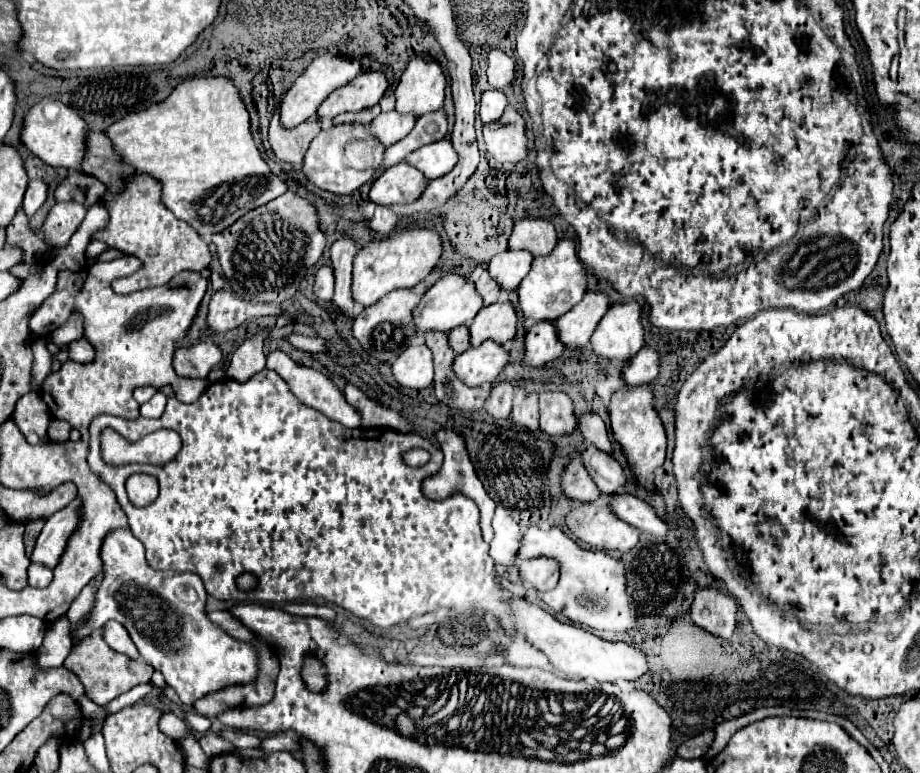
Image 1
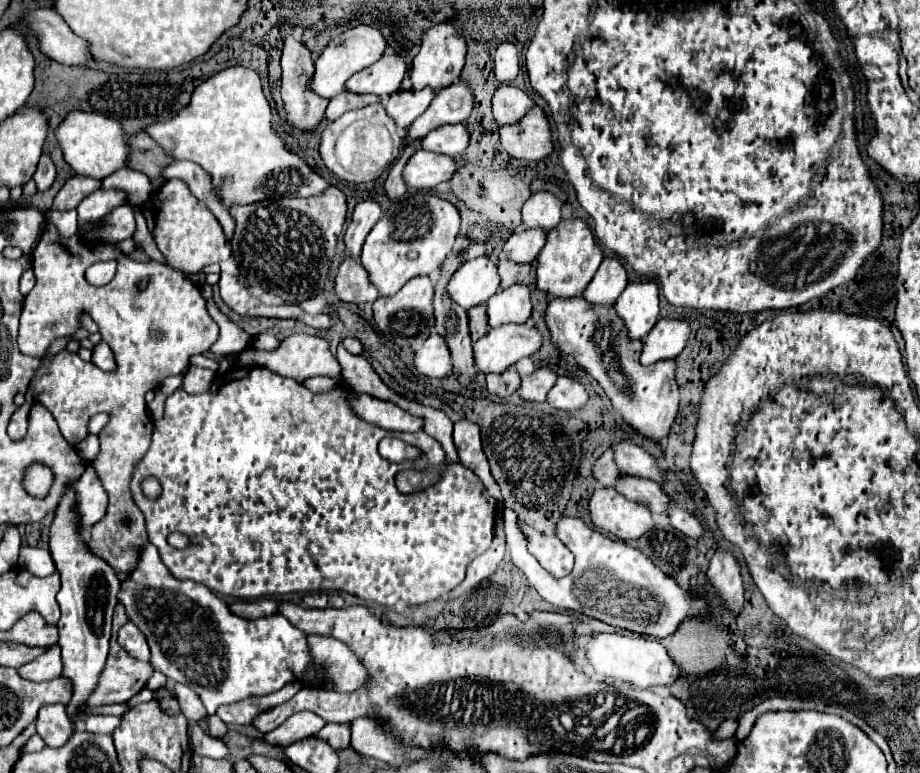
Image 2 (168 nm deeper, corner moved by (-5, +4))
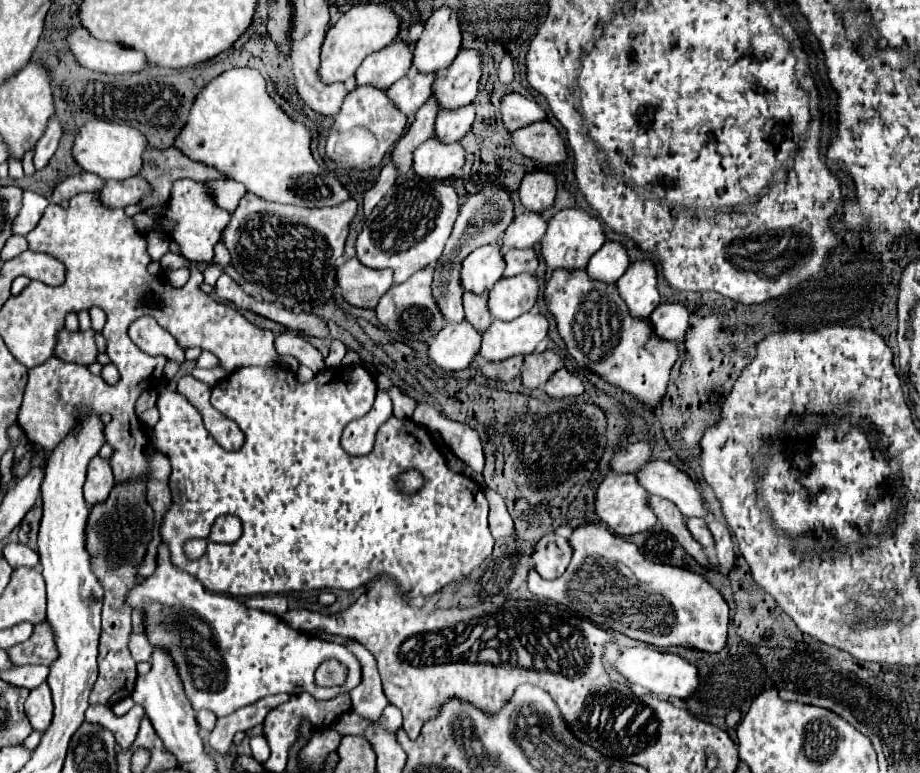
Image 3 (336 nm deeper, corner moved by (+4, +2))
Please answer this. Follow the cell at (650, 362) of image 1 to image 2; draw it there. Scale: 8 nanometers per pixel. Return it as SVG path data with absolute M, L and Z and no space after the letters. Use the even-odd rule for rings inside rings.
M658 320L654 330L644 338L640 364L650 366L662 360L674 360L690 336L690 326L684 320Z

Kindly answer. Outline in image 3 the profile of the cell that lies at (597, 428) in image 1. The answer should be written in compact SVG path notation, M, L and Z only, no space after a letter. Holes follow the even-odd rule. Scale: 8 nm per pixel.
M651 460L637 470L637 478L655 496L671 500L683 516L705 518L709 514L693 478L669 462Z

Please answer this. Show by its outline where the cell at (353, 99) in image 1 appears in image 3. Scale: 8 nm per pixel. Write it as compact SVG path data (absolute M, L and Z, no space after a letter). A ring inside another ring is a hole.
M397 38L389 46L369 54L357 70L357 84L371 84L387 90L399 78L407 76L413 62L413 46Z

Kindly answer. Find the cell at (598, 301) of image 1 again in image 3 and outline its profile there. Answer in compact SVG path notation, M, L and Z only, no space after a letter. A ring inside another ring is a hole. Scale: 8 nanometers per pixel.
M607 240L589 260L587 264L587 272L591 278L595 280L603 280L603 282L617 282L625 270L629 266L629 256L627 250L621 242L611 242Z

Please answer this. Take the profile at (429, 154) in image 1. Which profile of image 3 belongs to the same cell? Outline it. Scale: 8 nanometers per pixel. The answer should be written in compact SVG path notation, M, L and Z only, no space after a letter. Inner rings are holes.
M467 104L457 110L439 112L437 122L435 122L435 136L445 144L457 142L471 130L473 120L475 120L473 104Z

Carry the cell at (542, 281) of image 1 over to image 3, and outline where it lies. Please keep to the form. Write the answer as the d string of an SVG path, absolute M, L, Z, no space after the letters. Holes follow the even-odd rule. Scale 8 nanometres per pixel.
M567 208L567 210L557 212L549 220L549 228L541 240L541 258L545 260L549 270L583 268L587 266L589 258L603 246L603 242L605 242L605 232L599 218L595 218L593 214L581 208Z

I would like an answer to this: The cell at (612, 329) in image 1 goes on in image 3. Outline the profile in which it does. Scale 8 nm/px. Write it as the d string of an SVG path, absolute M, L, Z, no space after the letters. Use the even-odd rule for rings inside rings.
M653 260L631 262L621 280L617 280L617 288L635 318L649 318L653 308L661 302L657 292L657 268Z

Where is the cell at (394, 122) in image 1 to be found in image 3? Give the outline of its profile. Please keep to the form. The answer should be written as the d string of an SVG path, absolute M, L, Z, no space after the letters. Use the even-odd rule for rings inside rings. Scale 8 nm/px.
M411 72L409 76L397 80L389 90L389 98L401 108L401 112L409 118L415 116L415 112L427 102L431 96L433 80L437 74L423 74L423 72Z

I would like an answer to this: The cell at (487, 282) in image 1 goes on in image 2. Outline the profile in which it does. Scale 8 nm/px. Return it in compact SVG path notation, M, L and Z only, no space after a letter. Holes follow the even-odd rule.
M500 256L498 262L498 276L500 276L500 290L506 290L518 282L524 282L530 274L530 264L516 264Z

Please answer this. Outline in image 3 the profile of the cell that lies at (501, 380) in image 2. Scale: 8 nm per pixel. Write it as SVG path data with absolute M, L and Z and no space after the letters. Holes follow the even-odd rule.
M513 356L513 358L501 360L501 362L485 362L483 374L487 378L495 378L499 382L509 382L521 374L521 366L523 366L523 356Z

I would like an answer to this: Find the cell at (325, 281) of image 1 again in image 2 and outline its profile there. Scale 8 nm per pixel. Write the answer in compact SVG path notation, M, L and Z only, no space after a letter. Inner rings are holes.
M350 258L344 260L338 268L338 274L334 278L334 292L342 302L354 302L354 304L374 302L380 296L378 290L370 284L362 264Z

